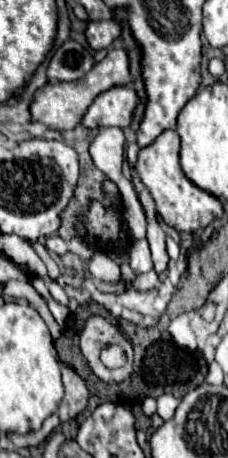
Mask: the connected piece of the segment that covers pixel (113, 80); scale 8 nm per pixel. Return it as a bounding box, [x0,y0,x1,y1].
[31,49,133,129]

